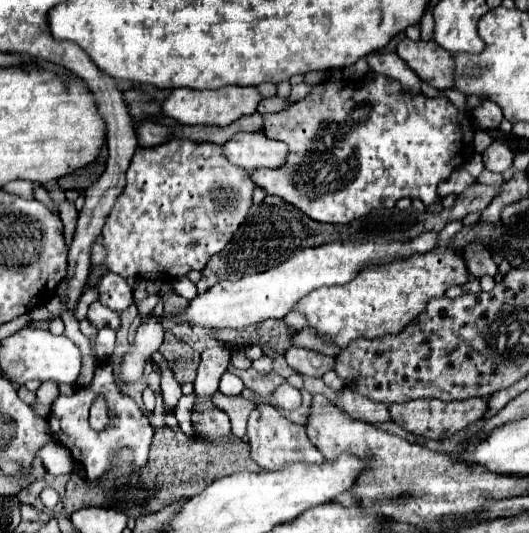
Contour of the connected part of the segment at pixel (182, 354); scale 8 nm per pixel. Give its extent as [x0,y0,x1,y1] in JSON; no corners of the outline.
[159,331,199,381]

